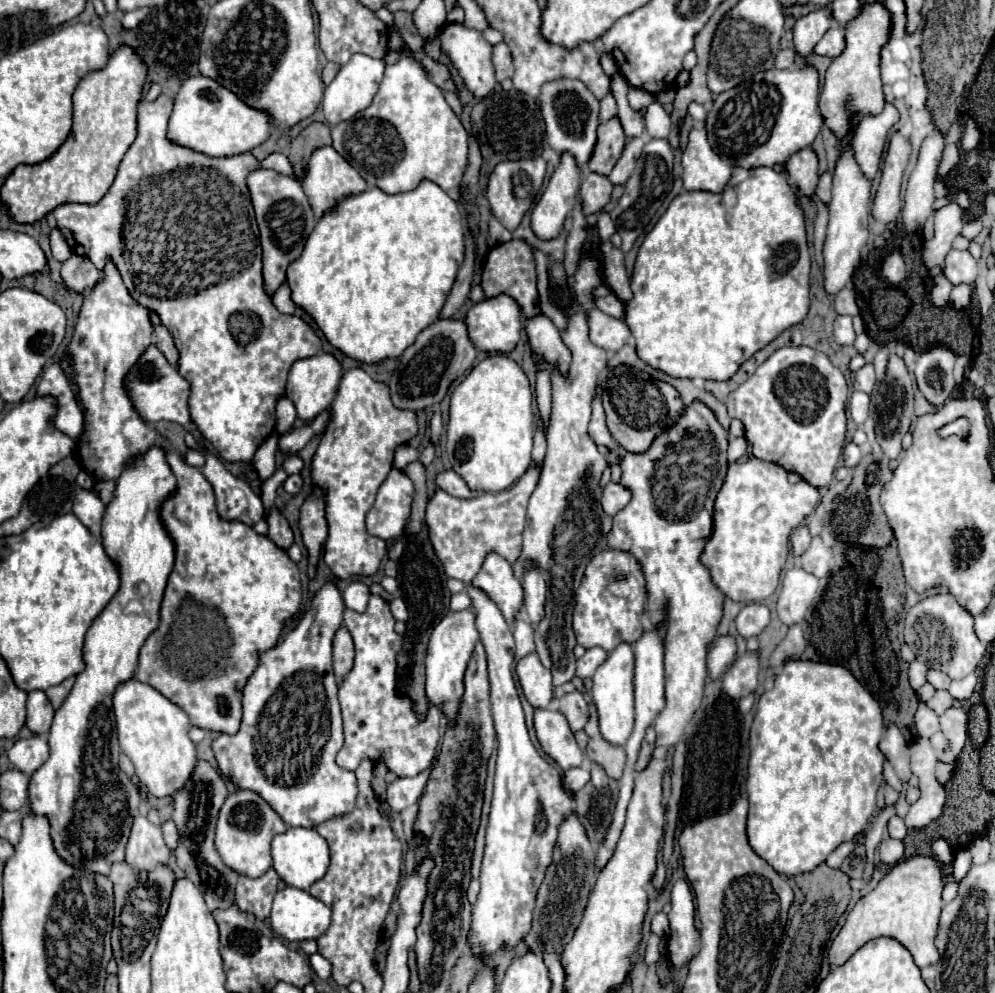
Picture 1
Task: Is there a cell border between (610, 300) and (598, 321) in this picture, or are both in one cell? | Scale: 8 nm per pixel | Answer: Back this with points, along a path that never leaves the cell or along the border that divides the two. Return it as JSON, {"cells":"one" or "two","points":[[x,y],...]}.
{"cells":"two","points":[[595,307],[598,308],[598,310],[601,310],[602,312],[609,314],[610,316],[614,316],[614,318],[623,319]]}

